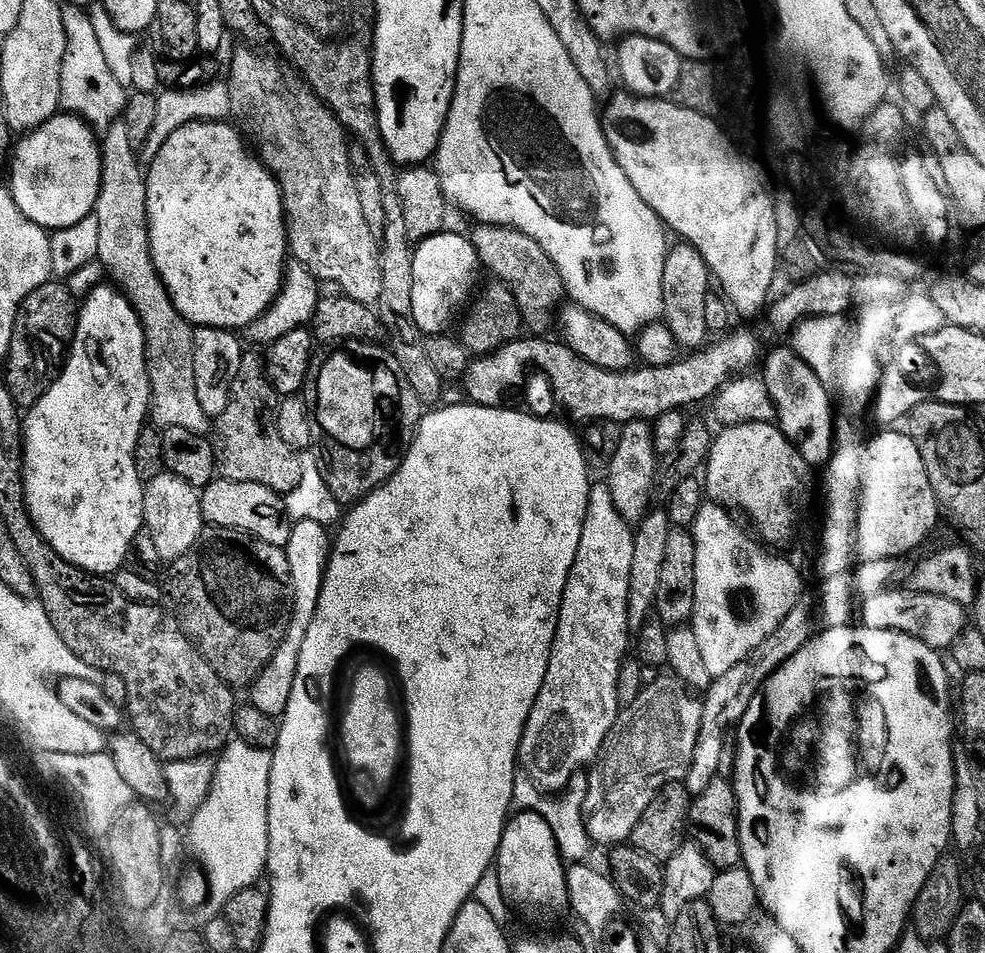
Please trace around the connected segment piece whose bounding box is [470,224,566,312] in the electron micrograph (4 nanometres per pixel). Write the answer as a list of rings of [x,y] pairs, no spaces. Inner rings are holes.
[[[486,224],[477,229],[476,233],[471,233],[470,239],[480,255],[481,265],[487,271],[489,268],[496,275],[493,277],[516,295],[519,308],[546,308],[552,312],[561,303],[560,295],[563,297],[566,292],[564,283],[557,276],[552,259],[528,236],[517,228],[503,228],[499,224]]]

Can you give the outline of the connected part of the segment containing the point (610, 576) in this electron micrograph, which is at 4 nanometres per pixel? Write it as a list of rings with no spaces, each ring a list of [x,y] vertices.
[[[593,487],[588,497],[588,513],[584,516],[582,534],[578,542],[576,561],[568,572],[568,581],[560,599],[556,618],[556,635],[552,637],[552,653],[548,656],[542,688],[524,723],[520,738],[518,764],[540,788],[556,792],[572,780],[579,768],[592,764],[600,747],[622,709],[620,702],[620,663],[630,652],[628,627],[628,586],[630,566],[634,560],[634,532],[621,519],[612,505],[607,487]]]

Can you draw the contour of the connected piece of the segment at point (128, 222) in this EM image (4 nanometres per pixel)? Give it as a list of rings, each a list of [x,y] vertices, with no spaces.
[[[122,122],[107,129],[100,150],[100,193],[94,214],[98,218],[98,260],[117,280],[119,291],[127,296],[140,315],[144,344],[148,348],[148,373],[152,383],[150,420],[161,429],[181,428],[195,436],[207,437],[210,418],[198,402],[192,366],[193,325],[179,312],[152,260],[148,237],[148,186],[146,172],[136,161],[137,149],[130,146],[130,134]]]

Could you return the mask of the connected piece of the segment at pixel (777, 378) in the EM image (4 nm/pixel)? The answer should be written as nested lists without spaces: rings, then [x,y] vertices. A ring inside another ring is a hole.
[[[780,348],[776,352],[776,358],[766,364],[760,379],[766,386],[766,390],[772,399],[772,405],[776,408],[775,419],[778,427],[786,439],[796,447],[800,453],[801,461],[807,464],[827,465],[834,451],[832,444],[832,408],[833,401],[824,388],[824,384],[814,374],[809,375],[808,384],[800,380],[796,368],[798,364],[793,349]]]

